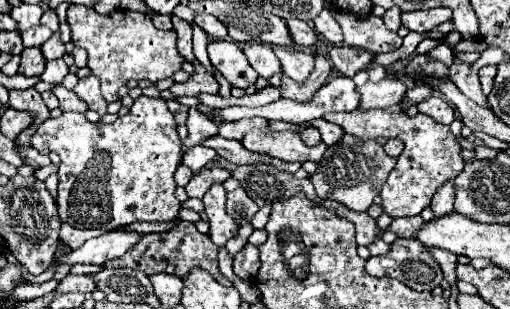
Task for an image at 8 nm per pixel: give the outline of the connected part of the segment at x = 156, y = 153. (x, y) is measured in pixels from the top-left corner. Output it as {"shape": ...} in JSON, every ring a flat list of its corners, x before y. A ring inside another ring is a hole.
{"shape":[[141,96,131,106,129,114,117,118,113,124,91,124,85,114,63,112,59,118,45,120,31,136,35,150,57,152,61,158,59,186,57,186,57,212,61,220,59,242,67,250,83,246,89,238,117,230,131,222,169,222,177,218,181,202,175,194,175,170,181,164,181,138,173,114,167,110,163,98]]}

